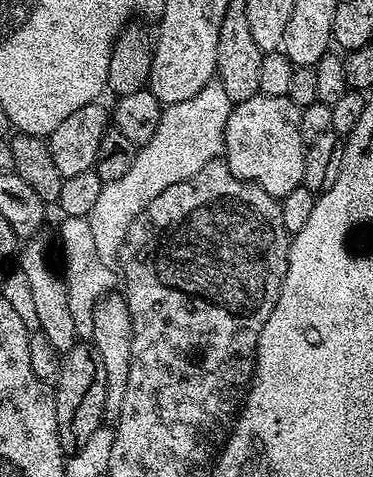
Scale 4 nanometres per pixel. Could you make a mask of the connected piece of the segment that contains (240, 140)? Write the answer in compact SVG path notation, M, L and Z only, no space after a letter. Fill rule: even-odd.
M260 93L258 97L238 102L229 115L229 123L225 123L225 135L223 136L225 160L229 171L233 171L237 179L261 187L270 197L281 199L289 195L289 191L293 191L303 183L305 171L307 151L302 139L301 121L300 106L294 105L287 97Z

